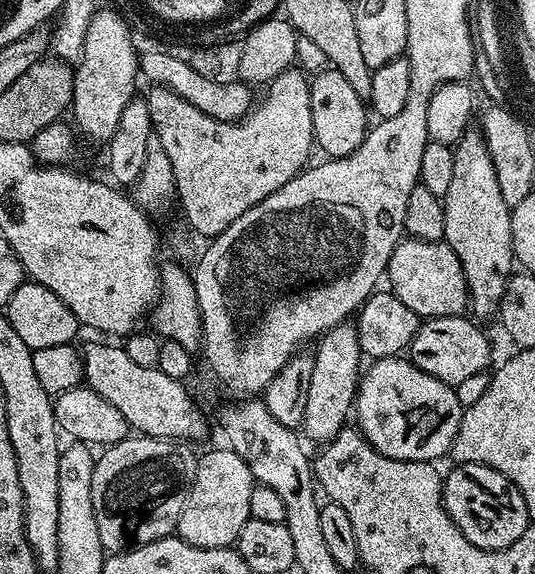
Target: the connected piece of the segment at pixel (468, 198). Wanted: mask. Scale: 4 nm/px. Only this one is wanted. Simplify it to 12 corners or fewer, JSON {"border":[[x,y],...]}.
{"border":[[468,128],[441,195],[442,241],[470,313],[499,313],[516,265],[512,207],[487,141]]}

